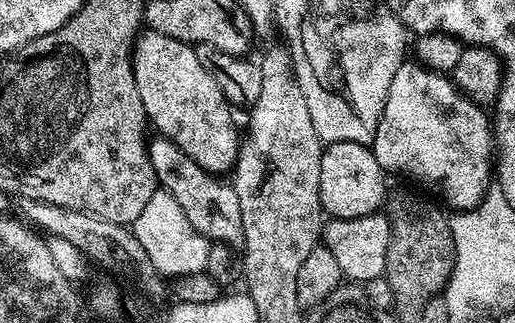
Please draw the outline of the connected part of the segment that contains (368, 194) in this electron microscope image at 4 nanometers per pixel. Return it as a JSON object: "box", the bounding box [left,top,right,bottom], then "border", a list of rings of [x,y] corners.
{"box":[319,142,387,220],"border":[[[335,142],[322,151],[319,166],[321,207],[334,220],[363,218],[382,211],[387,173],[379,166],[372,147],[355,142]]]}

